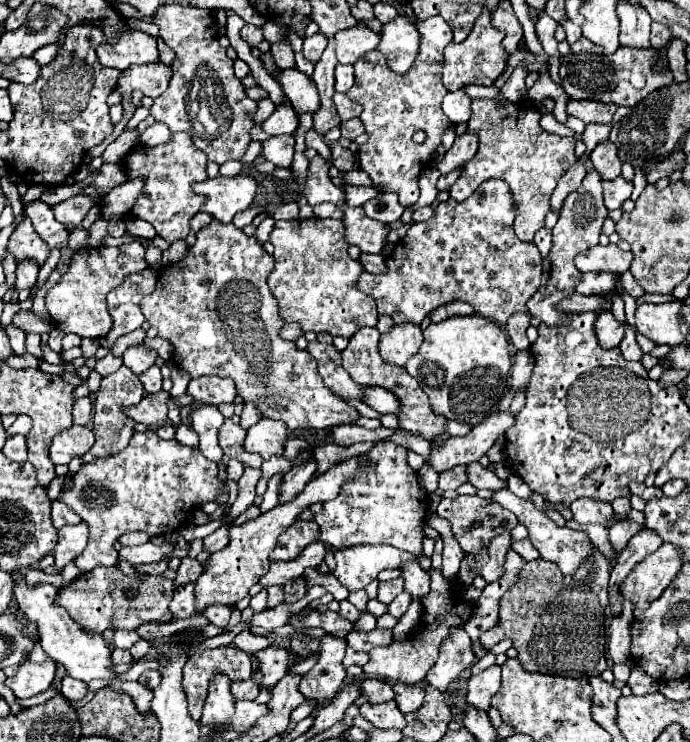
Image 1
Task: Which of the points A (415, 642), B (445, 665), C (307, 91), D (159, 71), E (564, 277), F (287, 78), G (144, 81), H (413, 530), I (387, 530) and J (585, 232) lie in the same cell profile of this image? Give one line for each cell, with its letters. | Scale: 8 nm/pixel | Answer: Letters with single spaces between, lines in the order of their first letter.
A
B
C F
D G
E J
H I

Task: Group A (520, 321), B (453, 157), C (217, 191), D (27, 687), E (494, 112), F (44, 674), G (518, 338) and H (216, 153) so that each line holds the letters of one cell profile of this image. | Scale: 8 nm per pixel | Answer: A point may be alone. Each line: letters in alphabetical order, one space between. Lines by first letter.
A G
B
C
D F
E
H

